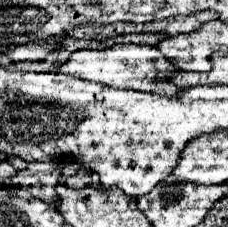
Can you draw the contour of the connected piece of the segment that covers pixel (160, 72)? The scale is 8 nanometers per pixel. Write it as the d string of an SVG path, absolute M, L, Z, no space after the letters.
M120 43L106 49L80 49L80 51L74 51L70 59L58 67L58 71L66 75L74 75L78 79L96 81L96 83L104 83L104 85L120 87L120 89L154 91L158 95L176 95L180 91L176 89L176 85L166 81L168 75L176 71L176 67L168 63L156 47L150 47L150 45L122 45Z

